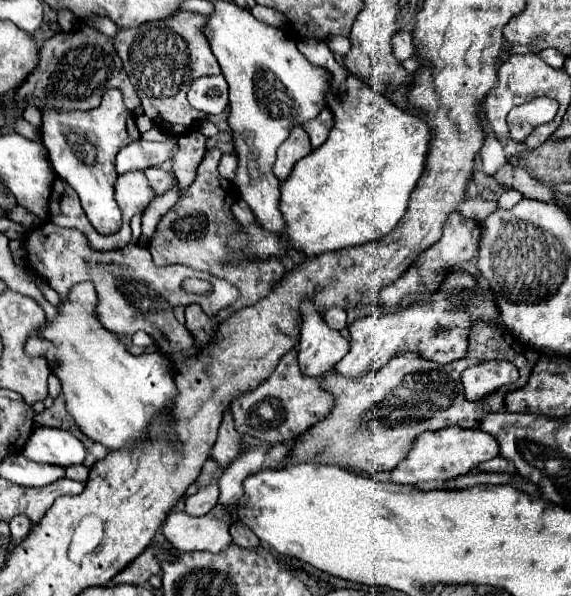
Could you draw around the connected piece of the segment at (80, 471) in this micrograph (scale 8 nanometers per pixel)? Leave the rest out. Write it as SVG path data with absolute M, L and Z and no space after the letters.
M79 464L79 466L75 466L75 468L67 468L65 472L67 472L65 476L67 476L69 480L77 480L77 482L87 482L87 478L89 478L89 468L83 466L83 464Z

